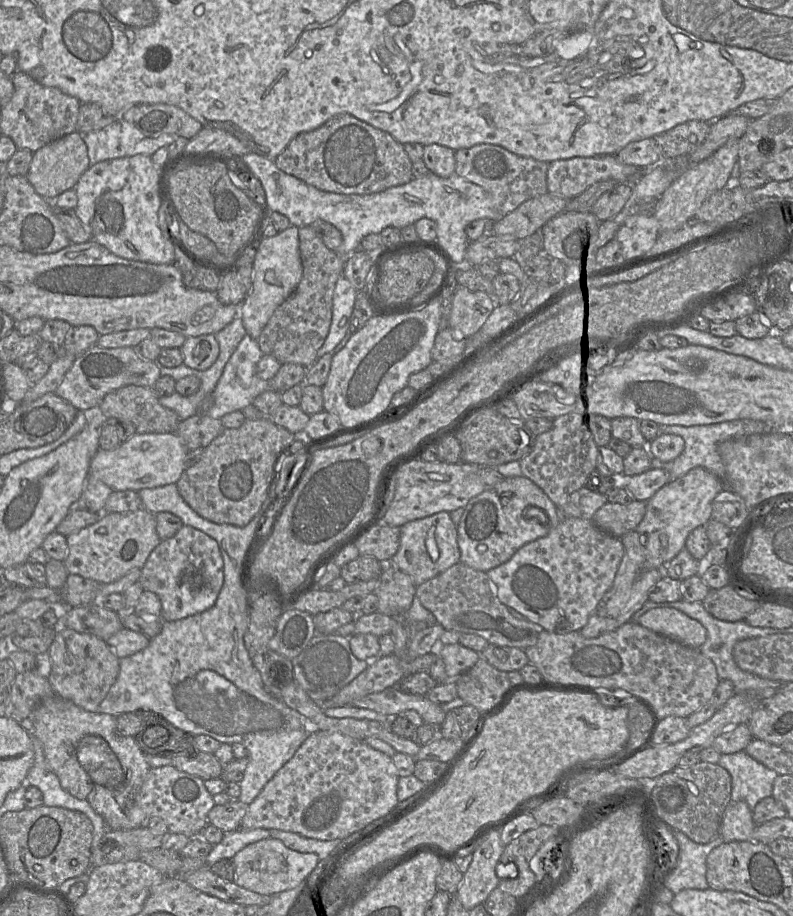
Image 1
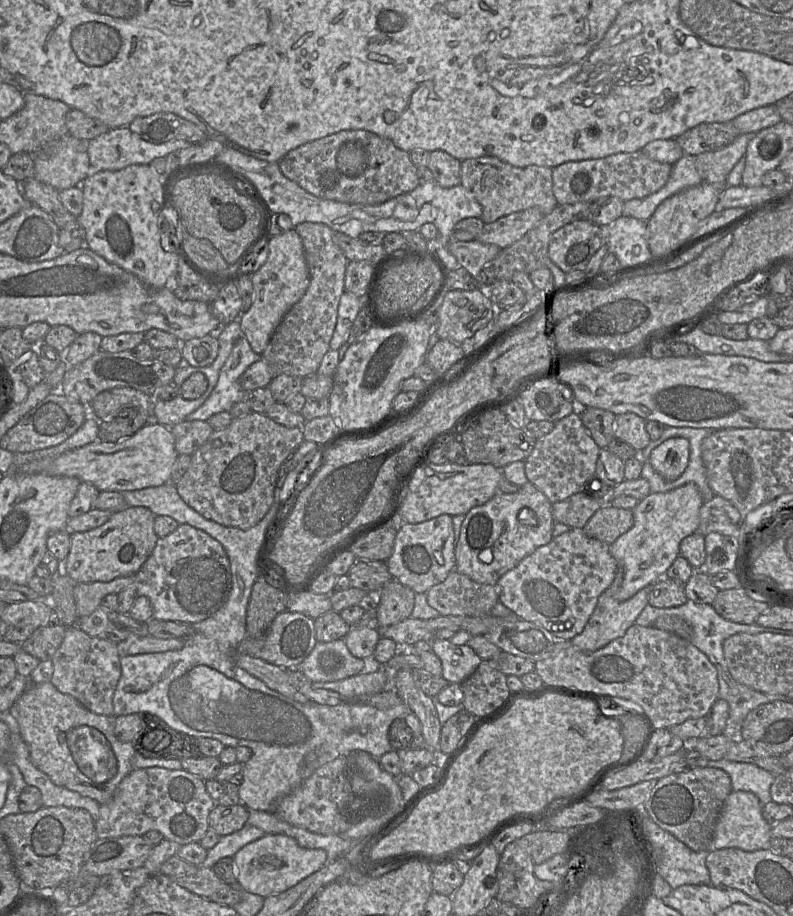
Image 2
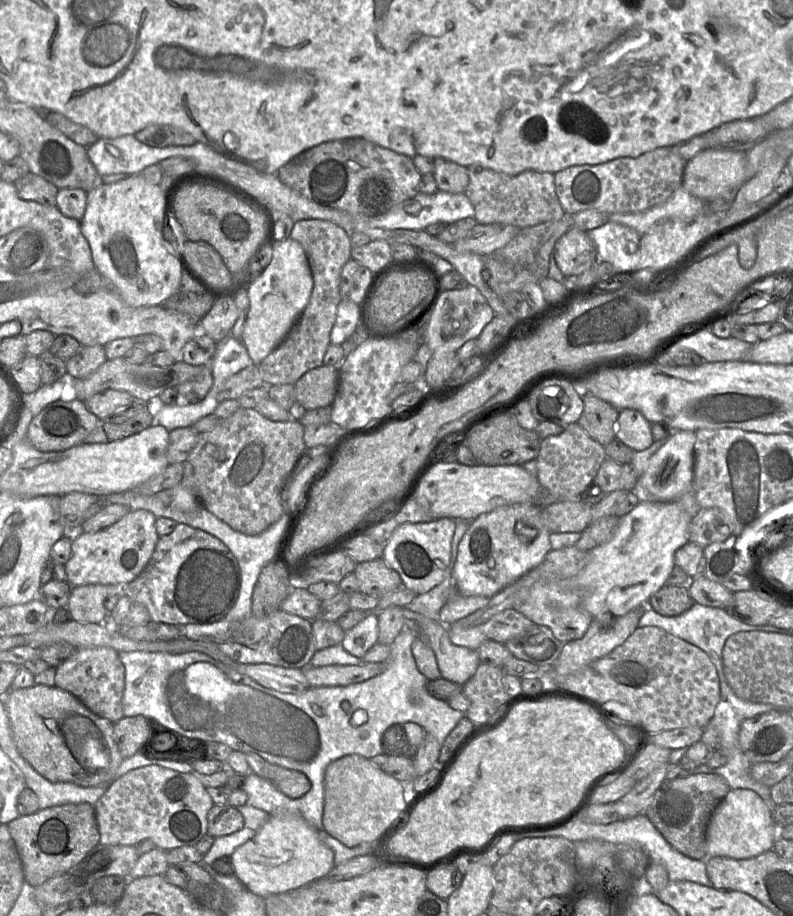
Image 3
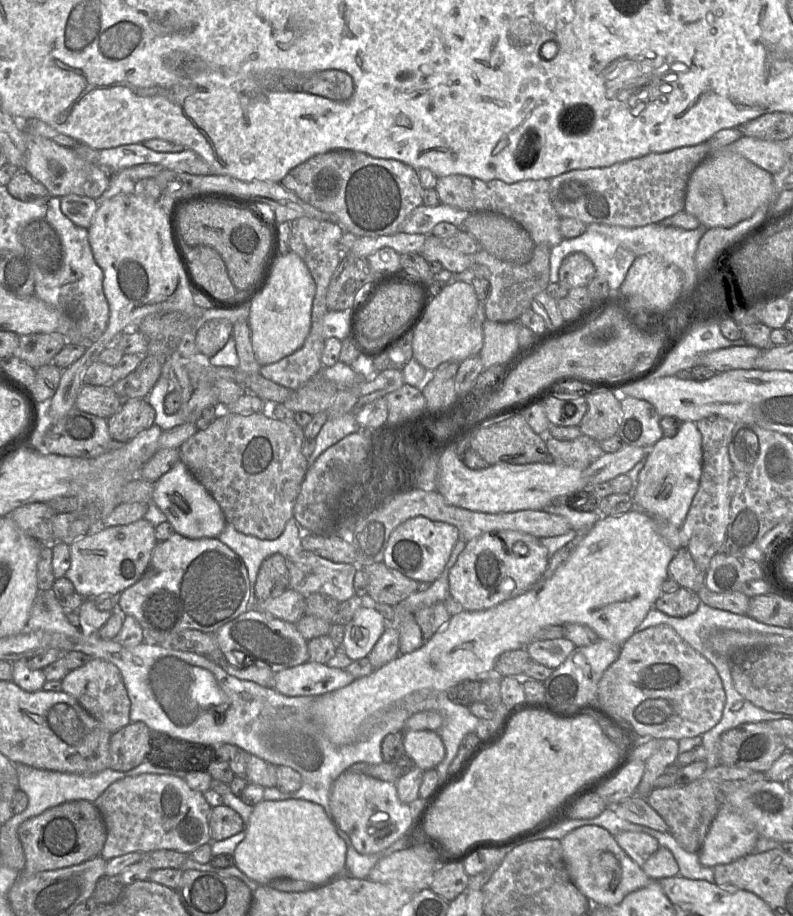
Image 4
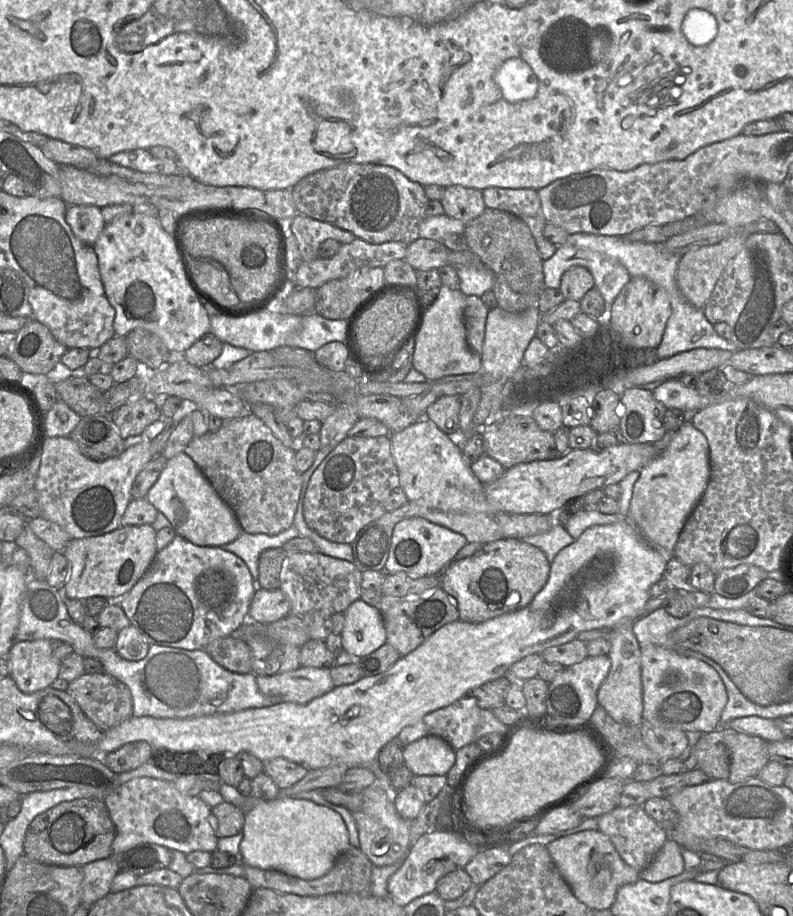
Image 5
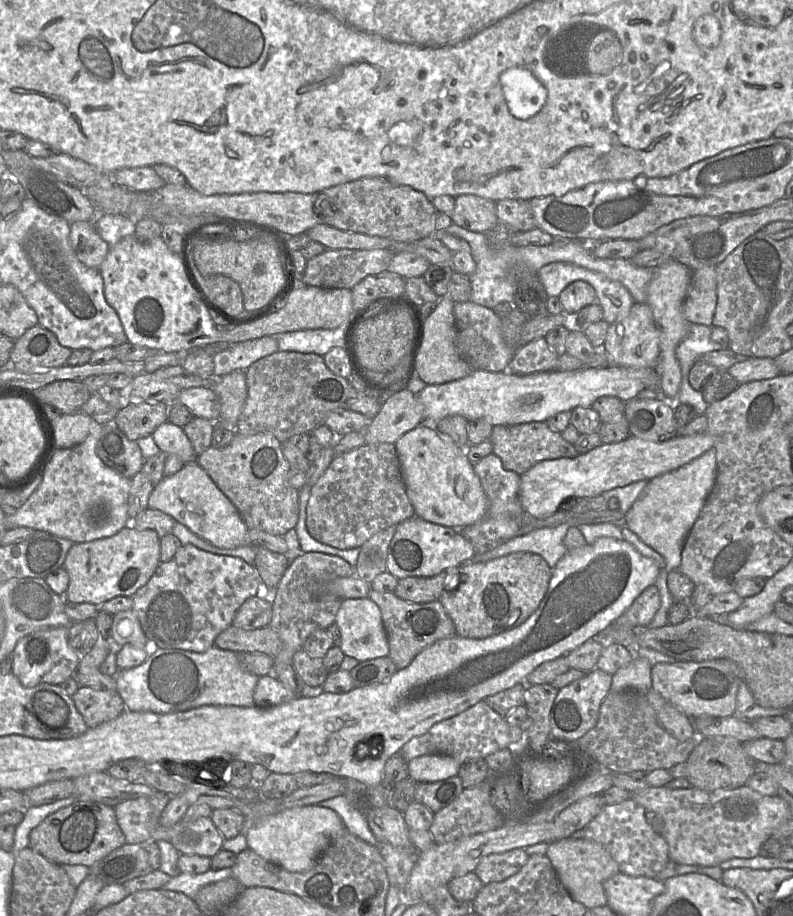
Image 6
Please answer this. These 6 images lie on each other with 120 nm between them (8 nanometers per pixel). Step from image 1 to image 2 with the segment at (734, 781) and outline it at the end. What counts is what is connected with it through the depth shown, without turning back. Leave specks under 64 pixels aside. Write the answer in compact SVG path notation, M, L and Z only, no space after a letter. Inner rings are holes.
M725 759L710 761L707 767L720 769L731 779L733 791L747 791L755 794L761 805L772 801L770 787L774 782L774 775L750 763L733 762Z

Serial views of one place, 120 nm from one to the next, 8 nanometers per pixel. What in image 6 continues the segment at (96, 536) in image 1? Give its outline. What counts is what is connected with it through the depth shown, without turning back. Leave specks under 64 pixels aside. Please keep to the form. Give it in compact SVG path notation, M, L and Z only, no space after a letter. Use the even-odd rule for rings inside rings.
M130 523L112 536L74 543L62 566L69 575L64 600L68 603L91 603L100 607L114 597L132 597L149 581L160 563L158 534L152 529L139 530Z

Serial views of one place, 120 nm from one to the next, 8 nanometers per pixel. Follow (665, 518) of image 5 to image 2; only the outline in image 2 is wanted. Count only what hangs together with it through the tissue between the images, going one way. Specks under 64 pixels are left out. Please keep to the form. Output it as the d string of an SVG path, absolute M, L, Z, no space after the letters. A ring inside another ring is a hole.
M683 437L669 438L649 457L652 468L667 481L678 479L688 467L689 459L690 443Z

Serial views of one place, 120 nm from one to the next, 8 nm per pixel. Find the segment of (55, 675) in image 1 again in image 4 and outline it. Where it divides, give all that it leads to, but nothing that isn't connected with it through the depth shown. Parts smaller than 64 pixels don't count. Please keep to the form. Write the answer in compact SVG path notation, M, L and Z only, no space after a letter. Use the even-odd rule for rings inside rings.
M91 658L85 665L71 670L61 681L62 691L74 697L78 703L110 733L131 723L131 702L120 670L113 663Z

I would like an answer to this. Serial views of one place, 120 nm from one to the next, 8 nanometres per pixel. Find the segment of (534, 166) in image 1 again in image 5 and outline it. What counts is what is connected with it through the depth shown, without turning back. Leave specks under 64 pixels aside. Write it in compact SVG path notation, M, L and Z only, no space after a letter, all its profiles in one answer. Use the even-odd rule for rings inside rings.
M487 187L482 190L482 194L487 208L511 213L527 224L543 260L553 256L557 246L543 234L547 221L537 189Z

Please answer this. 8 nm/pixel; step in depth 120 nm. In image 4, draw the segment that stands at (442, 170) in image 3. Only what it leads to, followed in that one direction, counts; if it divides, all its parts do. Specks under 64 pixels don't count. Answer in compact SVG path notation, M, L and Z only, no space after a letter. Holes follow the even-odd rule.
M461 174L440 177L435 189L441 203L462 210L475 211L473 178Z

